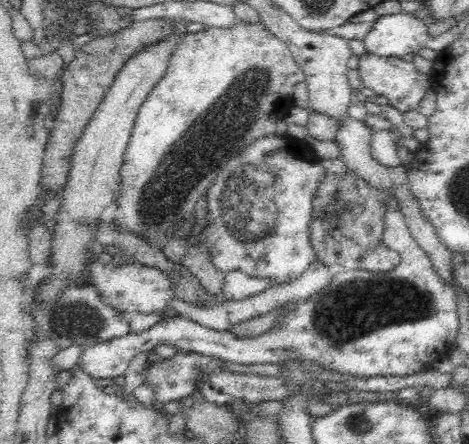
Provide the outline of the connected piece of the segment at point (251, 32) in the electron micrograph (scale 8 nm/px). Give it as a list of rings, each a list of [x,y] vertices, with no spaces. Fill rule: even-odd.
[[[239,21],[237,27],[232,30],[209,28],[208,31],[189,33],[182,41],[182,45],[176,47],[176,51],[172,53],[169,62],[168,71],[162,75],[161,80],[156,83],[156,87],[148,94],[148,97],[142,102],[138,110],[134,127],[131,129],[130,139],[123,153],[122,167],[120,175],[118,175],[118,189],[115,193],[114,201],[116,211],[114,218],[110,221],[117,229],[123,229],[123,231],[136,235],[150,247],[160,250],[163,249],[164,243],[169,238],[176,236],[176,231],[180,229],[180,225],[184,221],[192,219],[196,203],[200,201],[200,197],[204,197],[208,187],[214,183],[214,177],[226,167],[228,158],[236,157],[238,152],[244,150],[254,140],[276,131],[276,121],[283,119],[288,109],[295,105],[292,98],[294,84],[305,79],[303,69],[294,59],[294,54],[290,51],[290,48],[278,37],[269,33],[262,23],[244,24],[244,22]]]

